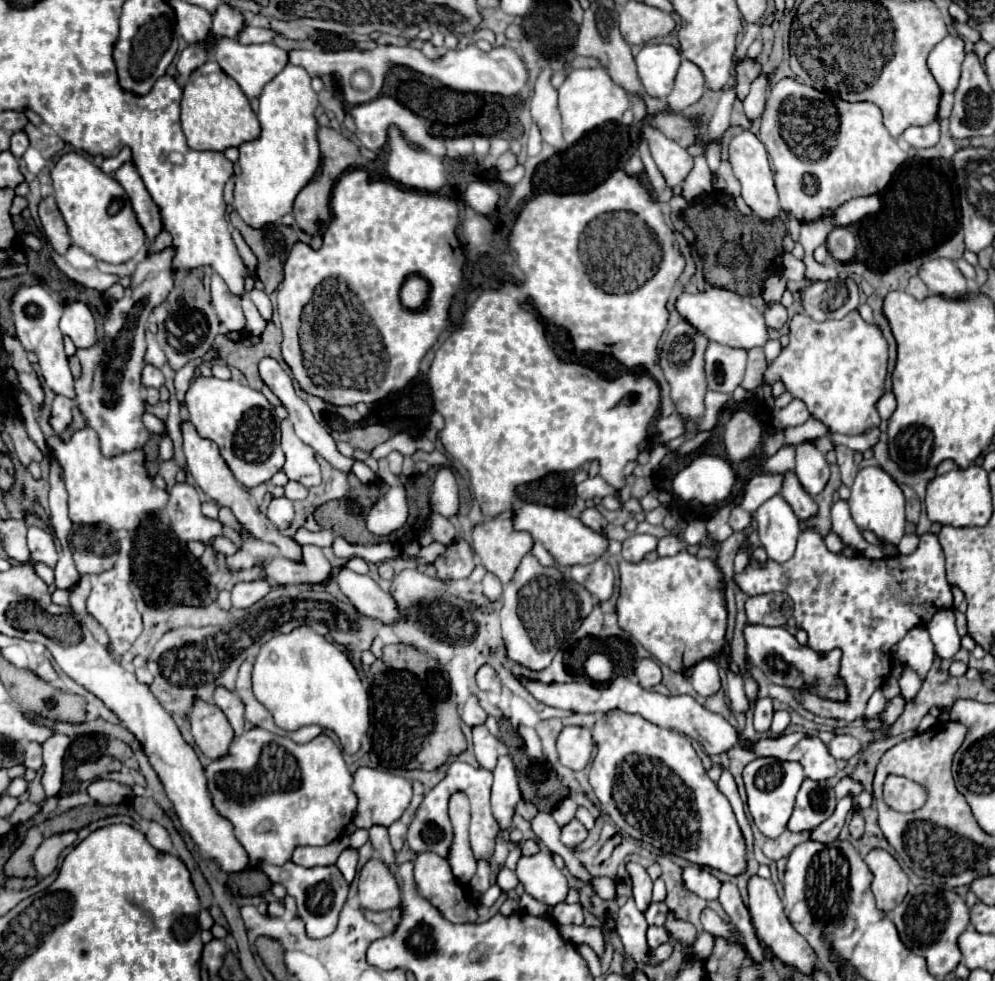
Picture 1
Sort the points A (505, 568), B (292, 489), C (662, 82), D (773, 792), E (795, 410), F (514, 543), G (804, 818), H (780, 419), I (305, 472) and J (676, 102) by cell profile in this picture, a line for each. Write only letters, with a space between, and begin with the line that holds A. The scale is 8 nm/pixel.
A F
B
C
D
E H
G
I
J

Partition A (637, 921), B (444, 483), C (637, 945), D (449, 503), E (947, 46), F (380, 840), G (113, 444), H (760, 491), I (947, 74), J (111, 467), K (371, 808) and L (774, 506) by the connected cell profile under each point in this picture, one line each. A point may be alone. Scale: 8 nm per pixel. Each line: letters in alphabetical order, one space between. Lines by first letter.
A C
B D
E I
F
G
H
J
K
L

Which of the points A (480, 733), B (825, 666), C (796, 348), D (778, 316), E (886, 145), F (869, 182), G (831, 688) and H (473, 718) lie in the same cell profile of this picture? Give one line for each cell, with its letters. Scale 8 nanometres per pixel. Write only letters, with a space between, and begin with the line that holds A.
A
B G
C
D
E F
H

